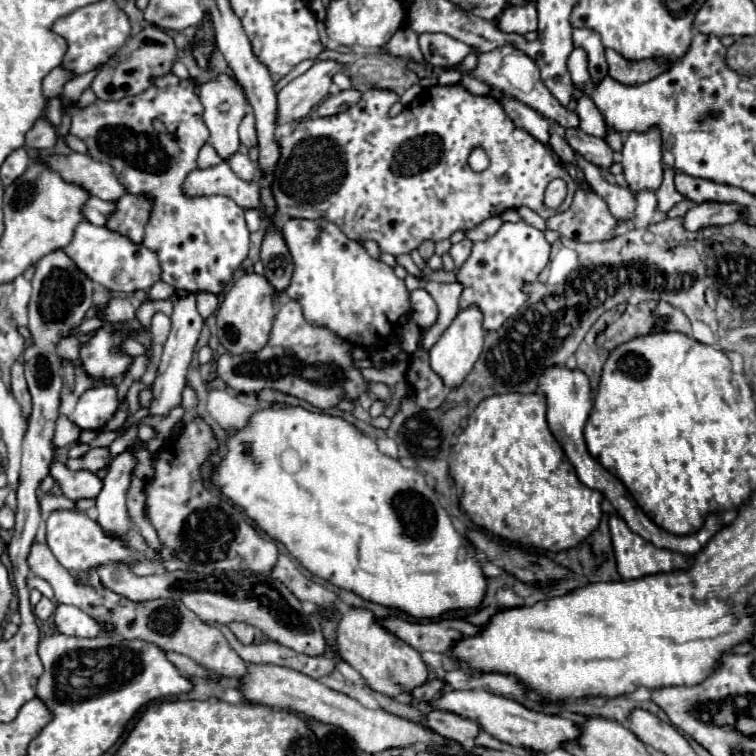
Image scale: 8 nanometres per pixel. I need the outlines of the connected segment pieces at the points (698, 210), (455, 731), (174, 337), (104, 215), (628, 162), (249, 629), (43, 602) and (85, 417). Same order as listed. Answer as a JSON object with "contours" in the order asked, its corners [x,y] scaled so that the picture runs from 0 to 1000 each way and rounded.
{"contours":[[[[926,269],[918,271],[902,290],[907,306],[926,306],[942,298],[960,298],[976,292],[981,276],[971,269]]],[[[571,938],[566,943],[561,959],[574,964],[577,970],[582,970],[590,978],[603,978],[603,983],[624,980],[635,967],[632,956],[624,956],[616,948],[608,948],[595,940],[582,940],[582,938]]],[[[233,385],[225,393],[230,411],[228,411],[228,435],[225,443],[217,454],[217,467],[214,467],[214,478],[201,509],[201,530],[198,530],[198,549],[209,549],[209,552],[220,552],[230,538],[235,538],[241,533],[241,517],[246,512],[246,491],[249,483],[254,478],[254,467],[259,459],[259,451],[265,446],[265,435],[270,430],[270,422],[265,419],[262,409],[259,409],[259,388],[249,388],[249,385]]],[[[119,261],[116,269],[111,271],[111,287],[122,298],[140,298],[140,292],[148,284],[151,276],[153,276],[151,266],[138,266],[138,263],[130,263],[130,261]]],[[[870,171],[831,176],[823,197],[823,221],[831,250],[841,258],[852,250],[870,250],[876,242],[876,184]]],[[[310,821],[310,824],[304,824],[304,832],[307,832],[307,837],[312,840],[312,845],[315,845],[317,851],[323,851],[323,853],[331,853],[331,851],[336,848],[339,832],[336,832],[333,827],[328,827],[328,824],[317,824],[317,821]]],[[[56,790],[56,792],[45,800],[45,813],[48,813],[50,819],[63,819],[63,816],[71,811],[71,806],[74,806],[74,800],[71,800],[63,790]]],[[[127,509],[116,515],[101,533],[101,541],[89,549],[108,567],[135,565],[140,557],[151,552],[156,541],[153,512],[151,509]]]]}

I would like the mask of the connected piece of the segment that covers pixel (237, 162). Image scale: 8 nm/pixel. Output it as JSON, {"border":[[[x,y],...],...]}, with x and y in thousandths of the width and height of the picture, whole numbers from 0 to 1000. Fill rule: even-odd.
{"border":[[[312,202],[302,216],[304,216],[307,226],[310,226],[317,237],[323,237],[323,239],[333,239],[333,237],[339,237],[339,231],[341,231],[339,216],[333,216],[331,208],[325,208],[325,205],[320,208],[317,202]]]}

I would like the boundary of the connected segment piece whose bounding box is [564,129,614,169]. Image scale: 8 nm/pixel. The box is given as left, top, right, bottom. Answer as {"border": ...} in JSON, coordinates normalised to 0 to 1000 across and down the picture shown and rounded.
{"border":[[[749,171],[746,176],[746,184],[749,189],[762,200],[767,202],[775,213],[791,218],[791,221],[807,221],[810,218],[810,205],[812,200],[807,197],[807,192],[794,184],[794,181],[783,181],[783,179],[775,179],[770,176],[767,171]]]}

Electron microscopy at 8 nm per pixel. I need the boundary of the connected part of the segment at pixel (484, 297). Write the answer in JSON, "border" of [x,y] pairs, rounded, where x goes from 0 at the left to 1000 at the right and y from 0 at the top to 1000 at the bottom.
{"border":[[[693,292],[667,295],[661,306],[643,316],[632,319],[624,327],[624,337],[619,345],[603,358],[606,372],[614,374],[614,385],[608,390],[608,406],[619,406],[619,401],[630,401],[640,411],[640,435],[661,435],[664,427],[677,419],[696,398],[696,388],[690,388],[690,374],[696,358],[706,356],[714,361],[728,337],[728,324],[720,316],[720,308],[701,300]]]}

